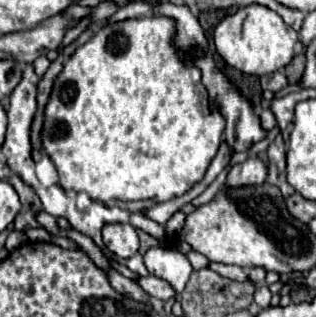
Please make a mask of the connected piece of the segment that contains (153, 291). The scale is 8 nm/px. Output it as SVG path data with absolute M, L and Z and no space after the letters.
M147 275L147 277L137 277L137 283L141 285L141 289L145 293L149 293L151 297L157 297L161 301L167 301L169 297L175 297L173 289L169 289L169 285L165 285L165 281L153 277L153 275Z

